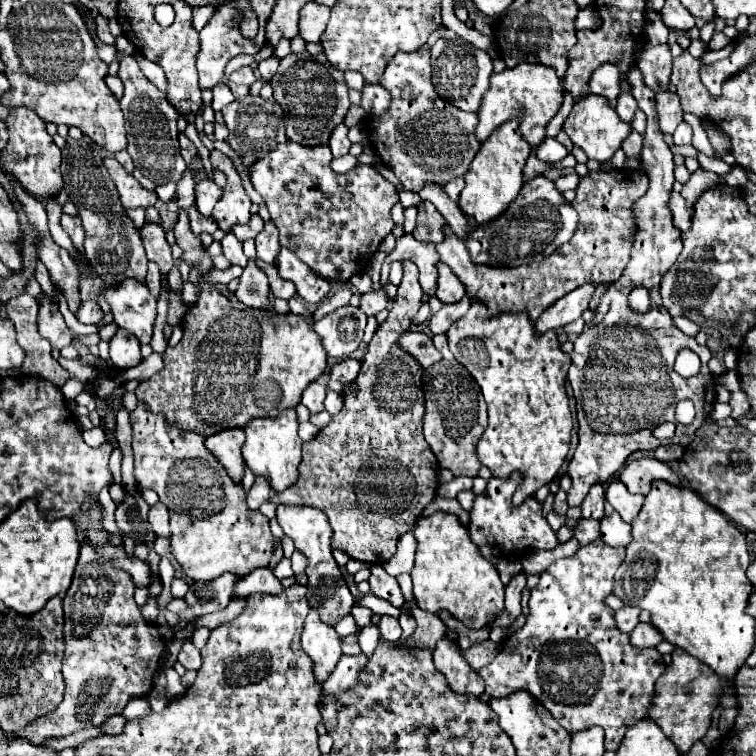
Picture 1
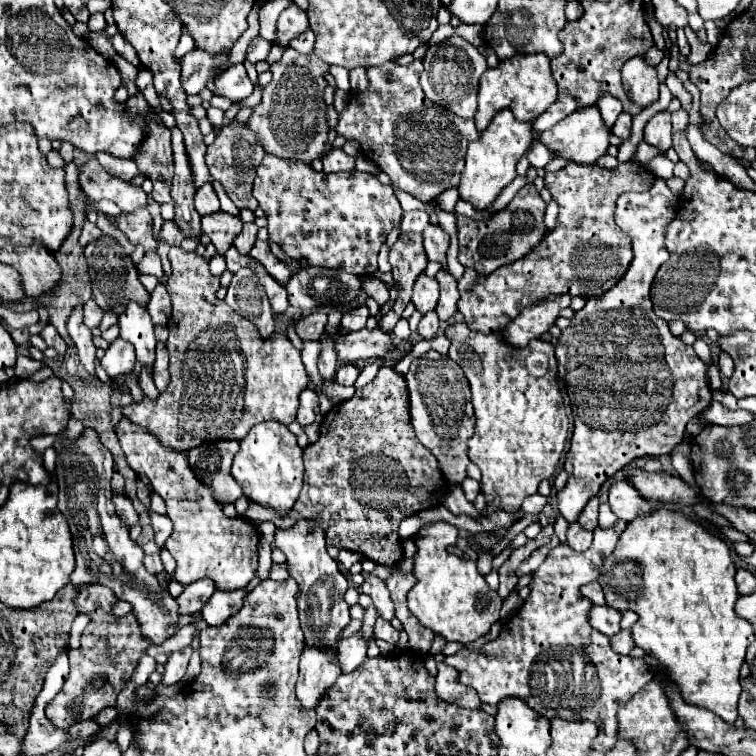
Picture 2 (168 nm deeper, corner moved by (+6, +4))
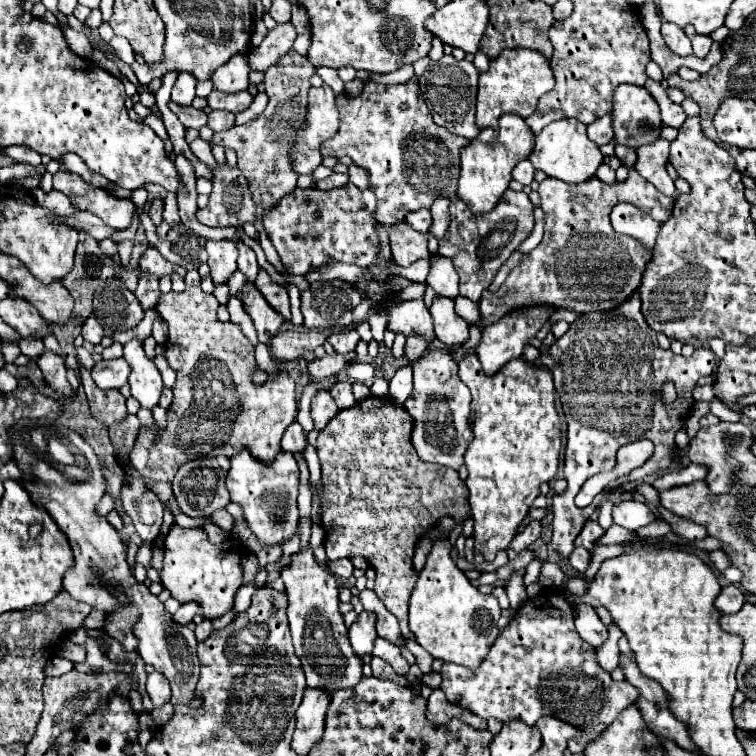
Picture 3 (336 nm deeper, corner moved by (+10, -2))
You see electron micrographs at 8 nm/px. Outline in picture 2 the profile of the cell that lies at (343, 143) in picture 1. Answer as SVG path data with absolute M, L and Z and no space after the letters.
M329 150L329 154L323 158L323 172L331 174L331 172L343 172L343 170L353 170L355 166L355 158L347 156L343 150Z

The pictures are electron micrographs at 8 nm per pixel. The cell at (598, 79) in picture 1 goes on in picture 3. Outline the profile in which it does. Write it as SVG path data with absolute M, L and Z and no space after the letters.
M607 114L607 116L601 116L601 120L595 120L593 124L589 124L587 134L599 146L613 142L613 116Z

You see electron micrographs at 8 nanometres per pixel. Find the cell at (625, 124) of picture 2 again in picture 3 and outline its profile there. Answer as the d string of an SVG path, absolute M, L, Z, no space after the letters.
M615 144L615 156L619 158L619 160L623 160L623 164L627 164L627 166L633 166L635 164L635 150L633 148L625 148L623 144Z

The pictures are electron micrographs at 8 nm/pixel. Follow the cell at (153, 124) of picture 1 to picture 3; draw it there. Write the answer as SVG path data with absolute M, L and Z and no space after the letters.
M153 198L151 204L149 204L149 216L153 218L155 226L161 224L161 218L163 218L163 208L165 208L165 202L161 198Z

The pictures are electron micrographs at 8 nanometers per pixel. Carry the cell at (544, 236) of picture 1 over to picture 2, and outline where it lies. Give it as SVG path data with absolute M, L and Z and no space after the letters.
M525 184L515 194L515 198L509 202L509 206L505 210L501 210L493 218L485 220L483 232L481 232L481 222L475 222L471 218L455 214L457 228L459 228L459 232L457 232L457 236L459 236L459 262L465 268L471 268L477 274L487 276L487 274L495 272L497 268L523 258L541 242L541 238L545 234L543 214L545 214L545 202L541 200L541 196L533 184Z

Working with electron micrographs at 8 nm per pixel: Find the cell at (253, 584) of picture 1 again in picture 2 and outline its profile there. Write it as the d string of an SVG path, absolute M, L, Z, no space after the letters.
M217 590L209 598L205 608L201 610L201 618L209 626L219 626L243 606L243 598L245 598L245 590L235 590L231 594L223 594L223 592Z

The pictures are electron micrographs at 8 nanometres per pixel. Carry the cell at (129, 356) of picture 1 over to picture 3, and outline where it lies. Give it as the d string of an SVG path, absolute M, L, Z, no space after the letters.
M125 358L117 360L101 360L91 370L93 380L99 388L121 388L129 378L129 364Z

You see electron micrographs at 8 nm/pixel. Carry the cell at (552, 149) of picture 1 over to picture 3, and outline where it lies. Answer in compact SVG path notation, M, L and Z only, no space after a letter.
M521 160L521 162L515 166L515 170L513 170L513 178L515 178L517 182L521 182L523 186L531 184L531 182L533 182L533 176L535 176L535 168L533 168L533 164L531 164L529 160Z

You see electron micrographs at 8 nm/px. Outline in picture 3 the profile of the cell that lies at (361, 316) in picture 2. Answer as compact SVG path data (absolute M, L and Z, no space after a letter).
M347 330L347 332L337 332L337 334L331 334L329 336L329 342L333 344L335 352L349 352L349 350L355 350L357 342L359 342L359 334L357 330Z

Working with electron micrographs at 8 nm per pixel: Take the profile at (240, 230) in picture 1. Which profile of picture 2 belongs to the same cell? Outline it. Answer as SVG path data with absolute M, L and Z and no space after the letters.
M243 224L243 232L235 238L235 248L239 250L239 254L247 256L249 250L253 248L255 240L257 240L257 226L255 224Z

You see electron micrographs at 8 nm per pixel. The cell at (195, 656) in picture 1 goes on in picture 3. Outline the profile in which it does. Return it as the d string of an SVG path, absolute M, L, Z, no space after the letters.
M151 672L147 678L147 694L151 696L155 708L169 702L171 692L169 692L169 682L165 680L165 676L161 676L159 672Z

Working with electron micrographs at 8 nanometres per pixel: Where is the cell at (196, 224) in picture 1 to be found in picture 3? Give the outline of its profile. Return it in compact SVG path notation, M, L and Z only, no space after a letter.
M149 246L145 252L143 252L143 256L141 256L141 260L139 260L139 268L141 270L147 270L149 274L155 274L155 276L163 276L163 274L171 274L171 272L177 272L177 274L181 274L181 276L185 276L185 272L187 270L183 270L179 264L169 264L169 260L165 260L161 254L159 254L159 250L157 248L153 248L153 246Z

